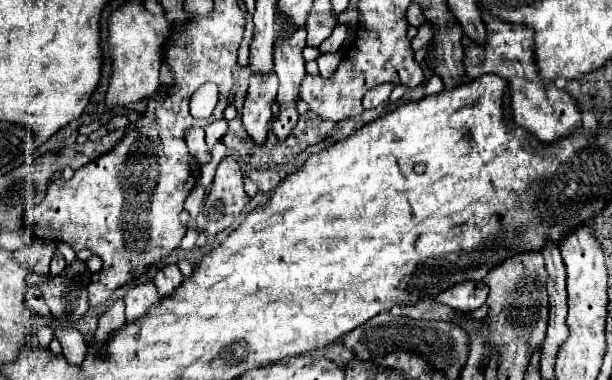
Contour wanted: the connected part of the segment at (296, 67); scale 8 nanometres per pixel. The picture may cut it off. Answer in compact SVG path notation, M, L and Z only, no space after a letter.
M302 25L302 29L296 29L296 33L290 33L290 37L286 37L286 41L278 41L278 35L276 35L276 41L274 41L274 71L280 79L280 87L278 87L278 103L280 103L280 113L274 121L274 135L282 141L290 135L290 131L294 129L296 125L296 119L298 119L298 111L296 111L296 101L300 99L298 95L298 89L300 89L300 81L304 79L306 75L306 69L304 69L304 59L302 59L302 47L306 43L306 29Z

